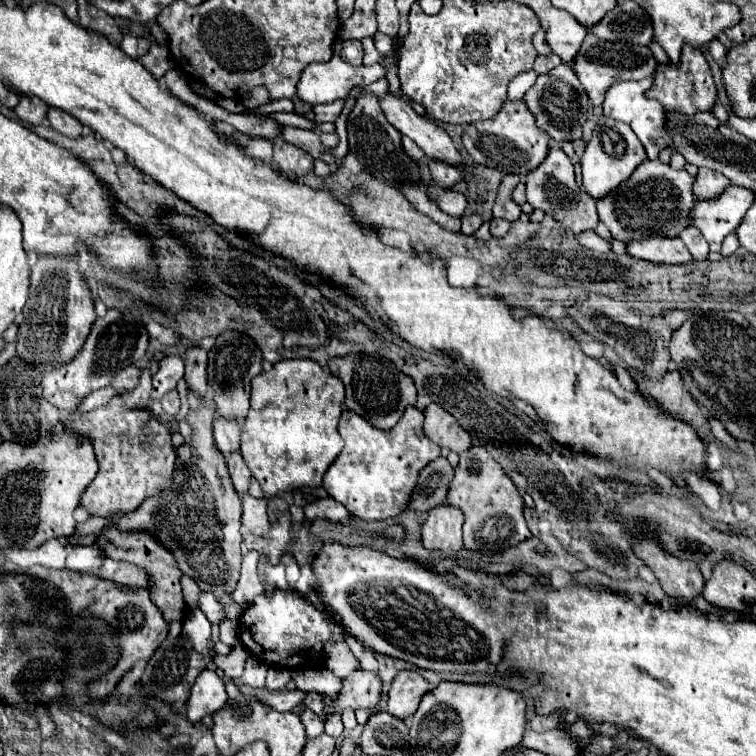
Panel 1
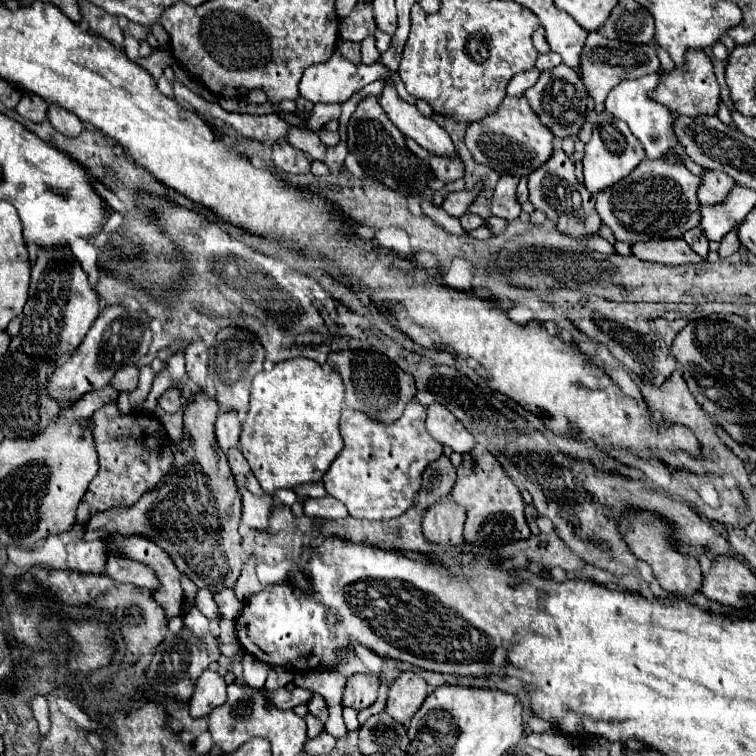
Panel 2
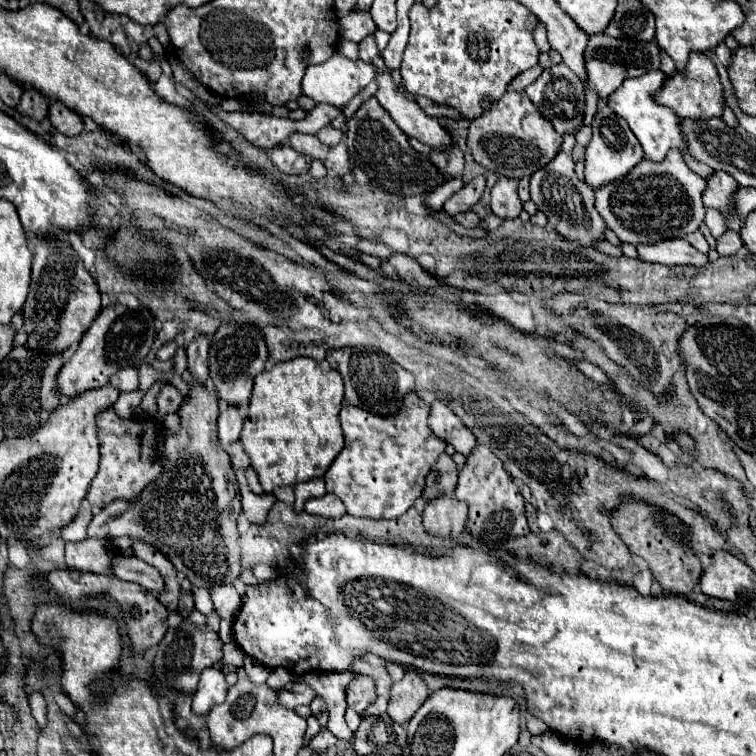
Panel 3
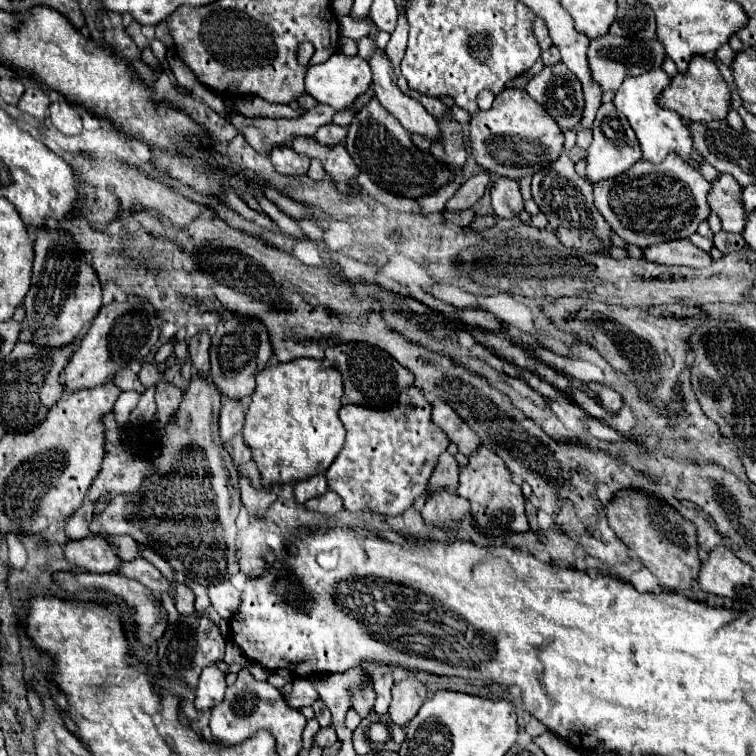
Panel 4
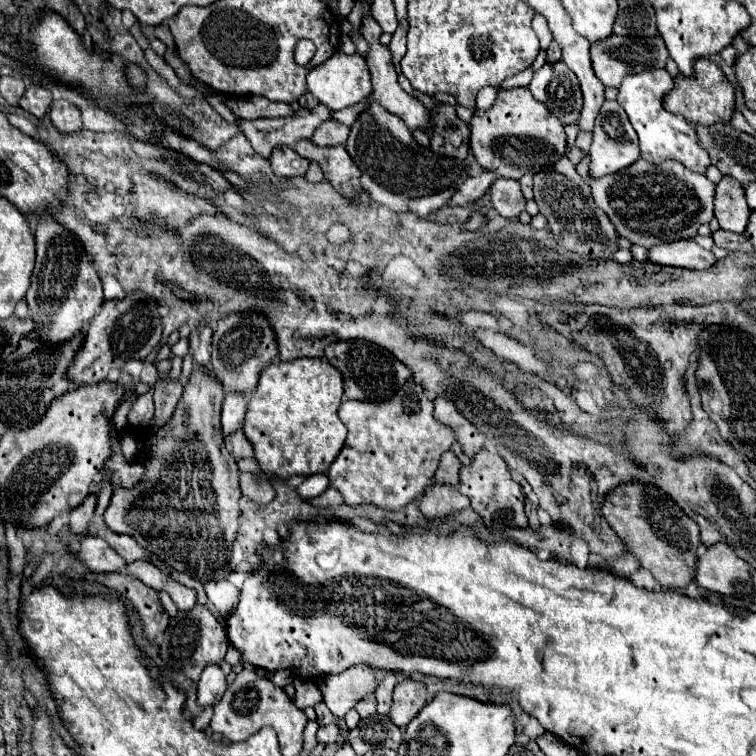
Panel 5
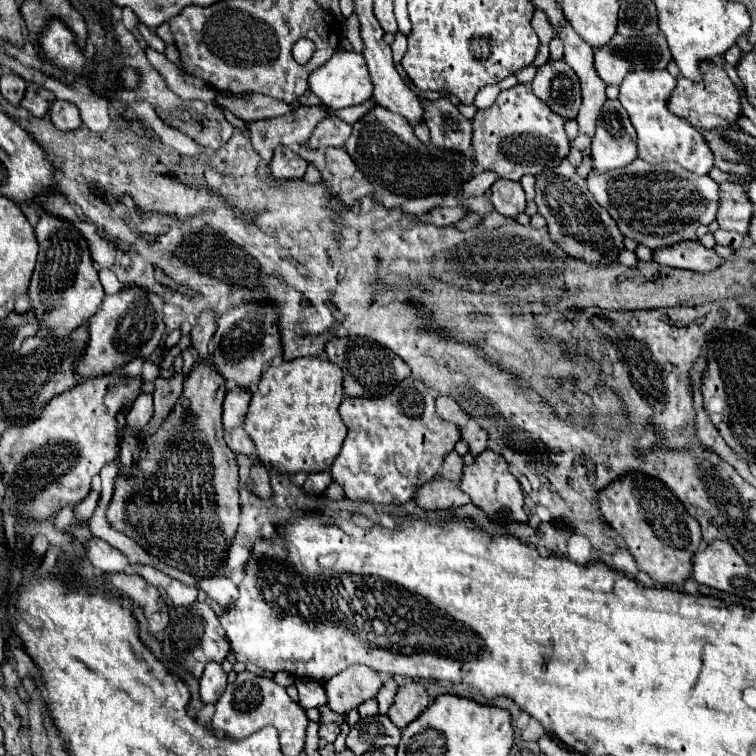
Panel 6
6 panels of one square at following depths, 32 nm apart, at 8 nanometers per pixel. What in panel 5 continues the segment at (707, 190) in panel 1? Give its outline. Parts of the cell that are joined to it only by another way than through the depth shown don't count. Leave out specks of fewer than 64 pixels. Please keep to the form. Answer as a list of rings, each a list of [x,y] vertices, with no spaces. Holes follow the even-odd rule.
[[[724,176],[716,186],[716,220],[722,230],[744,234],[748,226],[750,206],[744,196],[744,186],[730,176]]]

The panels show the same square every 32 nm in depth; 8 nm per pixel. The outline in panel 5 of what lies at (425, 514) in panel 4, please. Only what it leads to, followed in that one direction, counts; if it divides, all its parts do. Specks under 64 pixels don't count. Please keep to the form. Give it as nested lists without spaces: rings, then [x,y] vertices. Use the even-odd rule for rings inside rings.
[[[430,484],[420,496],[420,510],[426,518],[442,518],[446,514],[458,512],[470,504],[468,496],[460,494],[452,484]]]

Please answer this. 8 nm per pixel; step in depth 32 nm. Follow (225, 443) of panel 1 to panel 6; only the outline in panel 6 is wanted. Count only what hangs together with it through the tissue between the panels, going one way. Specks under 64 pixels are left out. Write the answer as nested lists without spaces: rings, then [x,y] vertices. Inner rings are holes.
[[[234,386],[226,392],[224,416],[222,416],[226,430],[236,428],[236,424],[240,424],[240,426],[244,424],[244,416],[248,412],[250,398],[252,398],[252,392],[248,388],[242,388],[242,386]]]

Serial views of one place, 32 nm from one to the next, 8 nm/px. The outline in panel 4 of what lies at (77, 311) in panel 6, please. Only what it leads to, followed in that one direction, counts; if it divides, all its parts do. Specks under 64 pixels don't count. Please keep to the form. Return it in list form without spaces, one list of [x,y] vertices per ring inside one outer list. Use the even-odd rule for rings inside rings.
[[[52,224],[40,226],[36,230],[36,258],[32,270],[32,286],[26,294],[26,320],[34,332],[34,344],[64,346],[88,330],[92,318],[102,306],[102,288],[94,268],[82,256],[84,252],[76,246],[66,230],[58,230]]]

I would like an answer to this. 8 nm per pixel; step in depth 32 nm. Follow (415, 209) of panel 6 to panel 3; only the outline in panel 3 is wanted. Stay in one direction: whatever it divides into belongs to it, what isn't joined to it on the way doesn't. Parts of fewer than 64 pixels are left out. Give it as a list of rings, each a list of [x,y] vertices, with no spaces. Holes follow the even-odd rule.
[[[452,178],[452,180],[448,180],[448,182],[444,182],[440,188],[436,188],[432,194],[428,194],[428,196],[424,196],[424,200],[422,200],[422,204],[424,204],[424,208],[428,208],[428,210],[432,210],[432,212],[440,212],[442,210],[442,206],[444,206],[444,202],[454,194],[454,192],[458,192],[460,188],[462,188],[462,180],[460,178]]]

